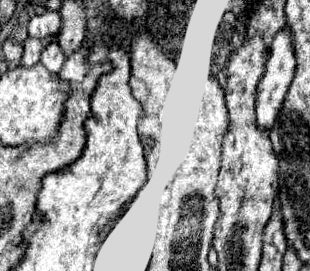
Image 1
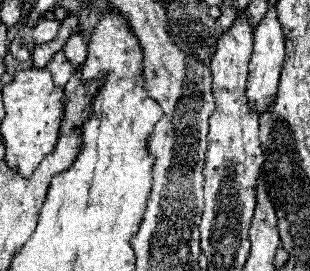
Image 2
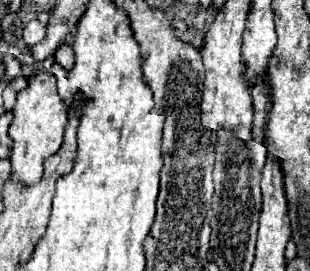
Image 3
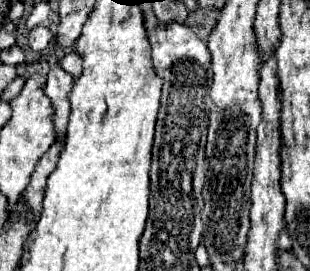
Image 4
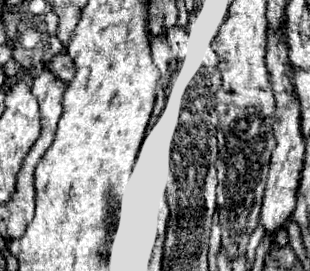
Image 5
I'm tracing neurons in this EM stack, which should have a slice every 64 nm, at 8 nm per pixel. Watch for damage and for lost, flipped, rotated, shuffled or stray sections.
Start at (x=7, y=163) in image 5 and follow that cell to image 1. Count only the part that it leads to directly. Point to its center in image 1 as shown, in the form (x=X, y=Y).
(x=29, y=101)

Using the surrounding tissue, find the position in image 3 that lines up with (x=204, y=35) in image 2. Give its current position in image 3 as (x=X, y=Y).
(x=196, y=33)

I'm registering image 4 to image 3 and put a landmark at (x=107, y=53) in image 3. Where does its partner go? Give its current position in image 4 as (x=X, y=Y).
(x=115, y=55)

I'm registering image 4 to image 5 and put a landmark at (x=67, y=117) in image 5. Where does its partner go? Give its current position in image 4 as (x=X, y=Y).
(x=77, y=120)

